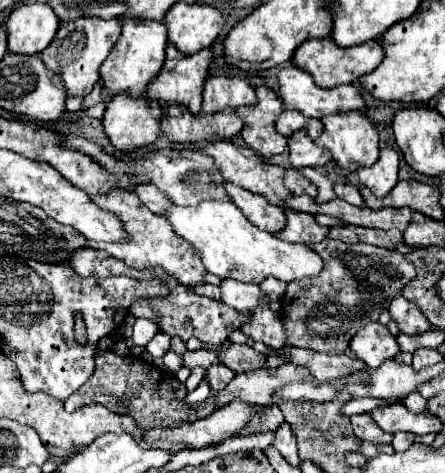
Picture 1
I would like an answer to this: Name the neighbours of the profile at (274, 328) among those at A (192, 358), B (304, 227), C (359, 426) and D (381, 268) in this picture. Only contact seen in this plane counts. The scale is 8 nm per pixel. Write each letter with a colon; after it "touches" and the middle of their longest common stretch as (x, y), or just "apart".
A: apart
B: apart
C: apart
D: touches (283, 327)

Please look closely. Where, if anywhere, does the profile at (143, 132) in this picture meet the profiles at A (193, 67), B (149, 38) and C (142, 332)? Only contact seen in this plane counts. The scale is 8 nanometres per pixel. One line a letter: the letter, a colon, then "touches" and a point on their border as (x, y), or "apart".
A: touches (153, 100)
B: touches (128, 94)
C: apart

